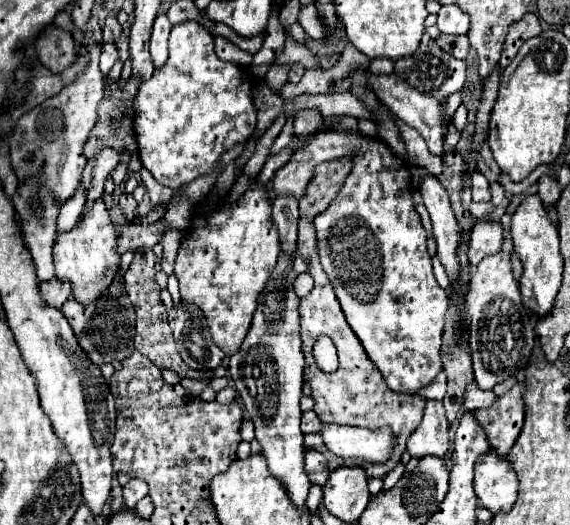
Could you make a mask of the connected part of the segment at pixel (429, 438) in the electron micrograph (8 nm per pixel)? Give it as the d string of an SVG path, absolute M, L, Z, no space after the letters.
M427 401L423 421L411 433L411 437L407 441L407 451L415 459L423 459L427 455L445 459L449 449L451 449L449 423L445 419L443 403L441 401Z

